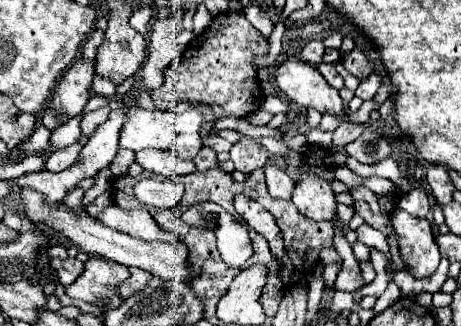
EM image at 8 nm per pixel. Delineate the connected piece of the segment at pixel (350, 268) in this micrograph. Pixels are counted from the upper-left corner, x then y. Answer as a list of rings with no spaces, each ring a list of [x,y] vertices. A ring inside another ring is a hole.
[[[344,239],[336,241],[336,249],[338,253],[342,255],[344,263],[342,263],[342,269],[336,277],[336,283],[334,283],[334,289],[342,289],[342,291],[354,291],[358,287],[362,287],[362,275],[360,275],[360,265],[358,261],[352,257],[352,253],[348,251],[350,245],[344,243]]]

